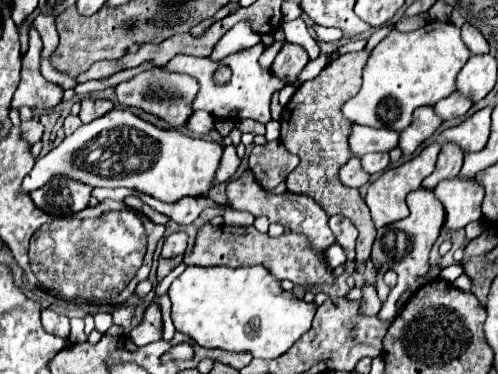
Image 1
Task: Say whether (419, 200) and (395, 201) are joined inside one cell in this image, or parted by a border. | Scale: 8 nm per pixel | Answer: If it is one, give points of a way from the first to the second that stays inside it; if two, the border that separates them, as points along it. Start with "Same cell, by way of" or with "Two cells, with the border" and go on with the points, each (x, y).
Two cells, with the border (376, 229), (384, 228), (393, 222), (401, 221), (409, 216), (410, 210), (406, 203), (406, 197), (411, 192), (422, 187)

